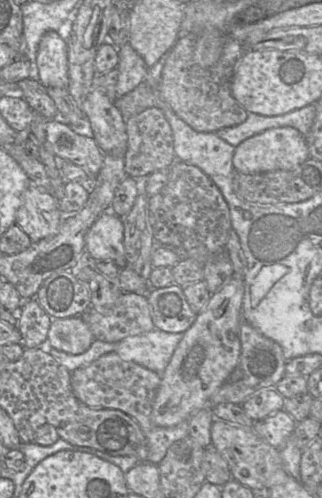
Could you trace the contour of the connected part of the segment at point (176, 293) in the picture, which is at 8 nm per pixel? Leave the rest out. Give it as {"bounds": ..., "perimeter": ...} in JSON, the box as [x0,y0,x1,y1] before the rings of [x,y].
{"bounds":[147,285,197,333],"perimeter":[[[179,285],[151,289],[147,293],[147,299],[156,329],[184,333],[197,317],[184,295],[183,287]]]}

